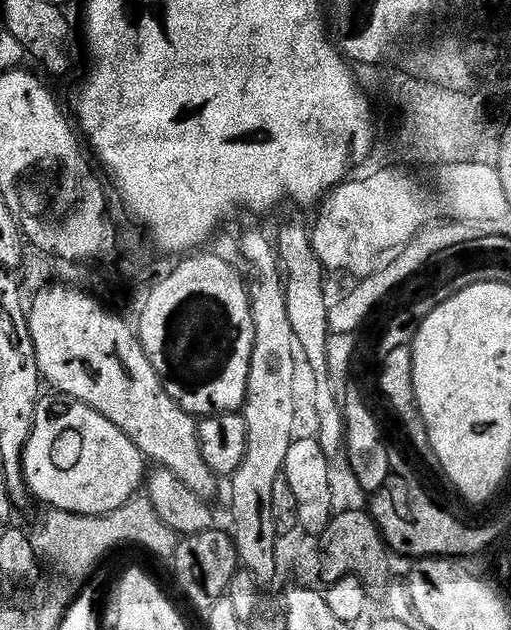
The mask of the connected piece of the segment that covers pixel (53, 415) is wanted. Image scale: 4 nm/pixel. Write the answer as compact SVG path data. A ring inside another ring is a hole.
M66 396L40 397L35 404L35 419L27 447L23 452L23 480L31 490L51 510L64 510L70 514L83 514L97 518L101 514L111 514L140 493L145 482L145 459L133 440L121 432L105 416L93 408L81 404L75 398Z

